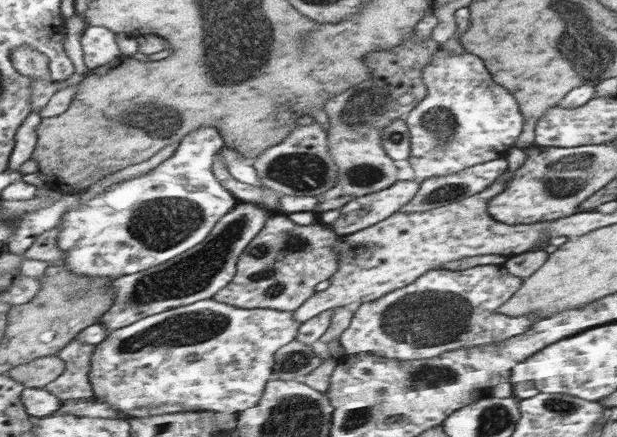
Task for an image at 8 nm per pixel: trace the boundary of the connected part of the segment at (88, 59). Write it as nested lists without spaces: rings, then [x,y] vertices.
[[[91,26],[84,34],[84,53],[80,59],[84,72],[107,66],[124,56],[118,43],[118,32],[104,26]]]

